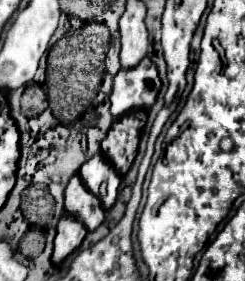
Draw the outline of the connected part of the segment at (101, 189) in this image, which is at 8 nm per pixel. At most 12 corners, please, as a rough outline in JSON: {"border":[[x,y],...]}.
{"border":[[98,152],[80,176],[106,210],[116,202],[120,174]]}

